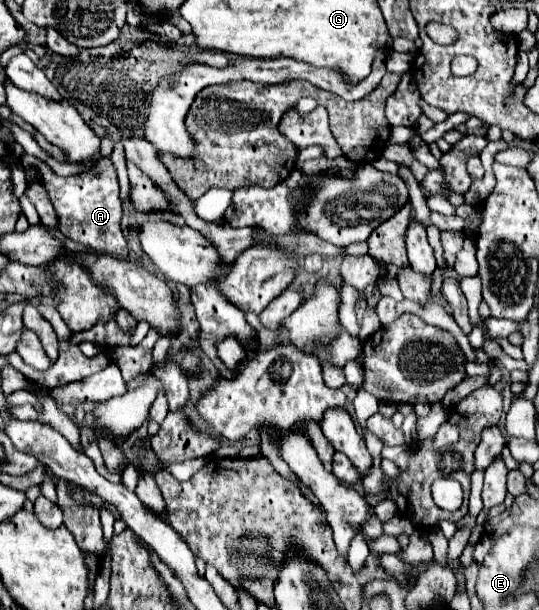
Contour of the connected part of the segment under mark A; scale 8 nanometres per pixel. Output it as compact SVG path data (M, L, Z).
M37 162L37 164L39 164L39 178L43 178L43 184L49 190L49 198L55 206L61 232L67 238L87 244L91 248L127 256L129 248L127 248L127 240L121 232L121 200L119 200L119 184L113 182L115 176L61 178L61 176L53 176L53 170L47 164L43 164L43 162Z

